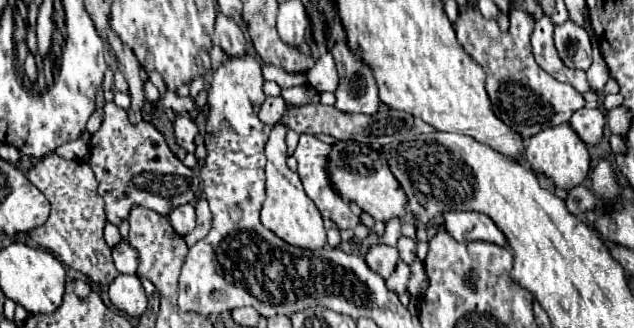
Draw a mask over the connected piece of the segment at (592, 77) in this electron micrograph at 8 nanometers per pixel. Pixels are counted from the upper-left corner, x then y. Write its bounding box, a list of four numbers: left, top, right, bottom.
[587,47,609,93]

